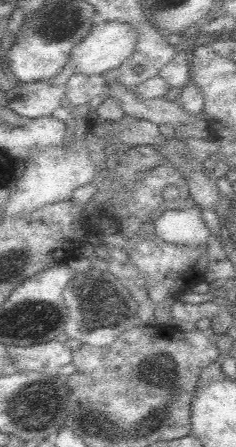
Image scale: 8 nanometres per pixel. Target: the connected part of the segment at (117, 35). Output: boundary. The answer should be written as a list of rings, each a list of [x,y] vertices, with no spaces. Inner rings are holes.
[[[97,22],[83,38],[83,42],[75,44],[69,66],[73,68],[73,74],[101,76],[111,72],[113,68],[119,68],[133,54],[135,46],[137,46],[137,30],[133,26],[125,22]]]

